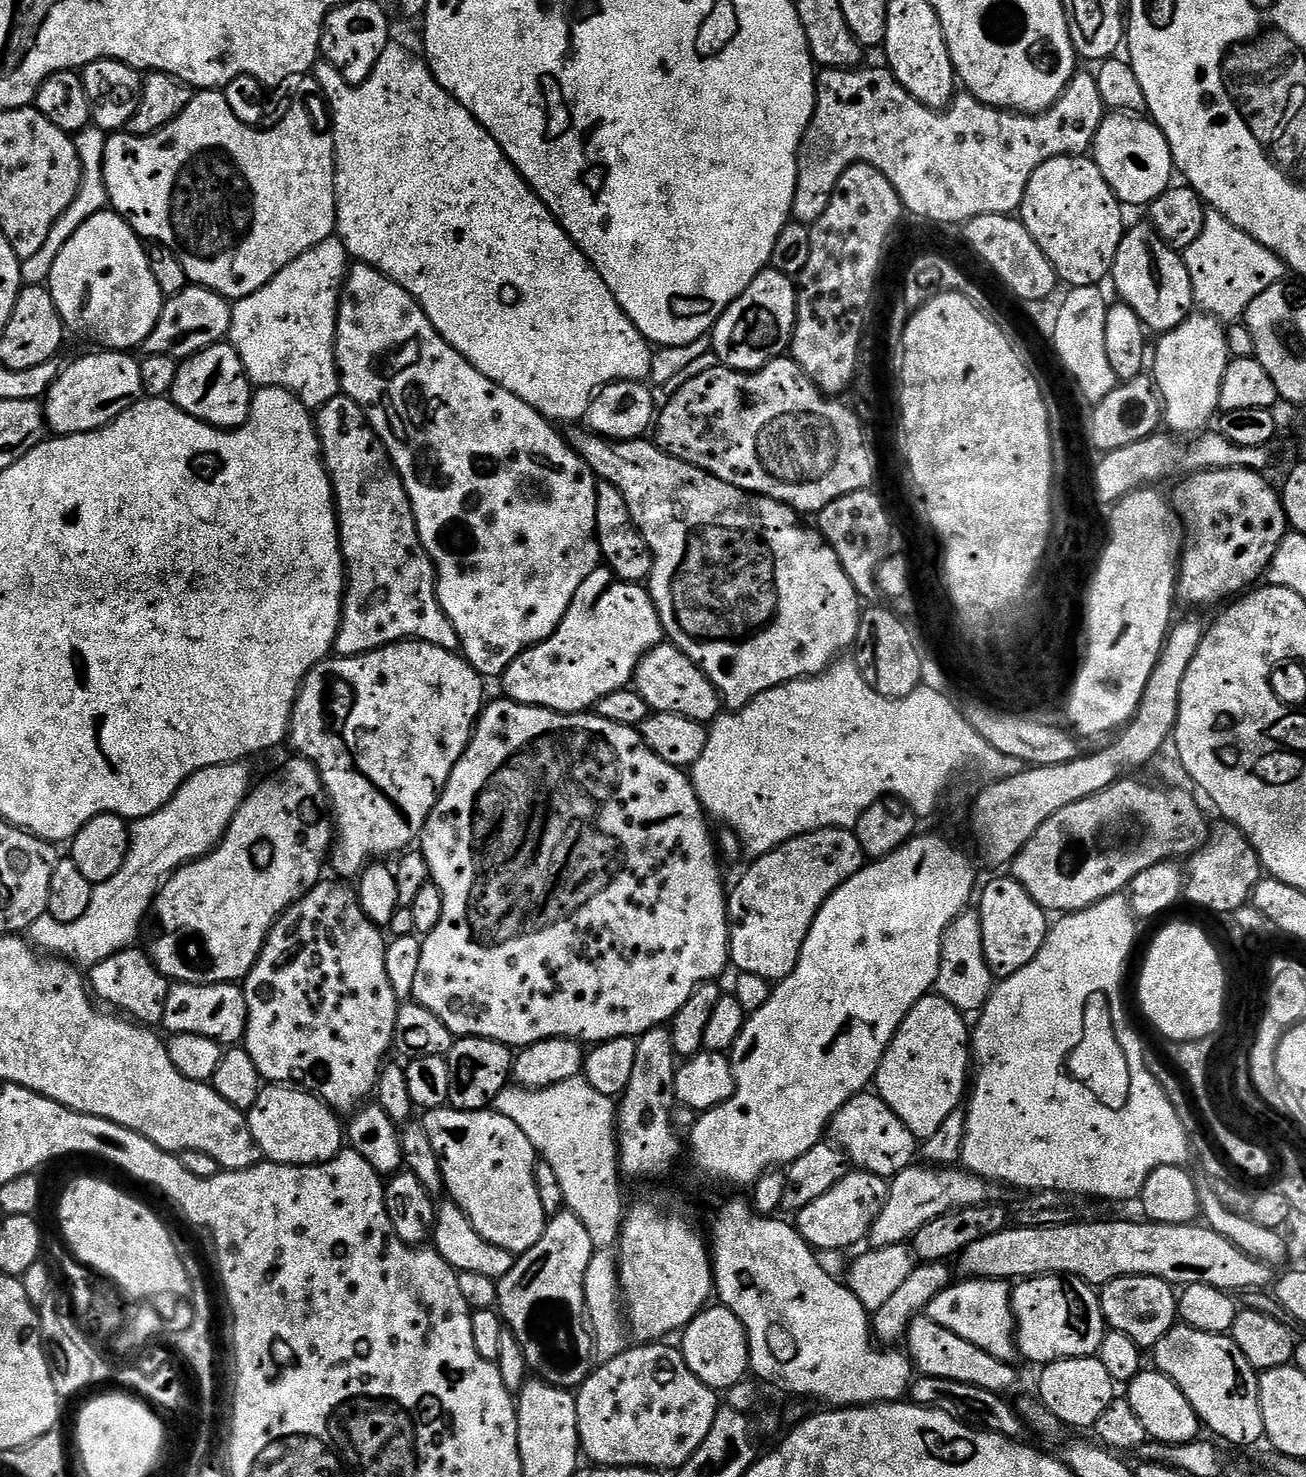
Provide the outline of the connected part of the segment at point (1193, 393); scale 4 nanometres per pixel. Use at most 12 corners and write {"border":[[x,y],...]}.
{"border":[[1193,314],[1159,340],[1163,423],[1199,434],[1217,415],[1225,325]]}

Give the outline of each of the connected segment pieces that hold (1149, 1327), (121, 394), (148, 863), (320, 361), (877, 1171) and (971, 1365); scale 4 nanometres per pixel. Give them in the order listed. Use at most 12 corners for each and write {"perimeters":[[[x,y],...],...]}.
{"perimeters":[[[1153,1276],[1098,1295],[1107,1327],[1142,1350],[1177,1327],[1178,1292]],[[92,350],[43,397],[56,436],[105,428],[144,396],[140,360]],[[247,763],[198,770],[131,825],[126,862],[78,922],[28,928],[77,966],[133,947],[183,864],[208,855],[254,787]],[[333,235],[232,304],[253,385],[310,410],[341,395]],[[881,1096],[850,1098],[830,1136],[859,1171],[891,1178],[918,1141]],[[926,1314],[908,1327],[920,1376],[1008,1394],[1009,1361],[958,1338]]]}

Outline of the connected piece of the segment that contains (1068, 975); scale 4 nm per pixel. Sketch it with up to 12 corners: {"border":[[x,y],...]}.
{"border":[[1127,895],[1061,915],[973,1031],[972,1160],[1104,1200],[1190,1133],[1120,987]]}

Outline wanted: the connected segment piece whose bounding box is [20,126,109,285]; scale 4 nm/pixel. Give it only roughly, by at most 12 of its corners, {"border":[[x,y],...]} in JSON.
{"border":[[75,133],[80,189],[50,238],[21,263],[25,285],[44,284],[62,246],[82,222],[109,207],[104,151],[108,136]]}

